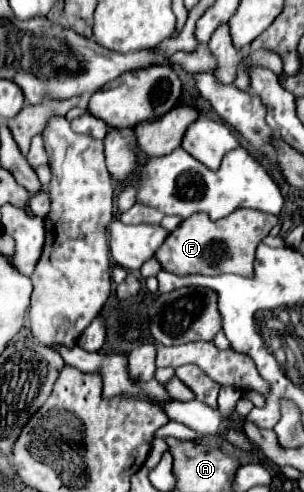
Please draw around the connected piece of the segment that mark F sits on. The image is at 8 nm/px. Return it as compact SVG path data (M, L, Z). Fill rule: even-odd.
M234 211L228 217L212 221L206 213L192 215L184 219L158 247L154 257L158 259L164 271L176 275L222 275L236 273L244 277L254 275L254 251L258 243L270 233L270 229L278 223L276 215L262 211Z

